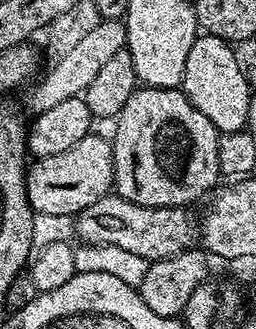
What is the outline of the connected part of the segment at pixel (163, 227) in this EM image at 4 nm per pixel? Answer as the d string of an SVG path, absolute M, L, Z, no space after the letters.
M108 195L97 199L93 207L85 207L85 211L74 216L76 238L83 245L108 245L121 247L130 254L141 255L149 262L169 259L194 249L200 238L200 226L187 215L183 207L173 209L154 209L137 203L129 203L129 199L118 195Z

